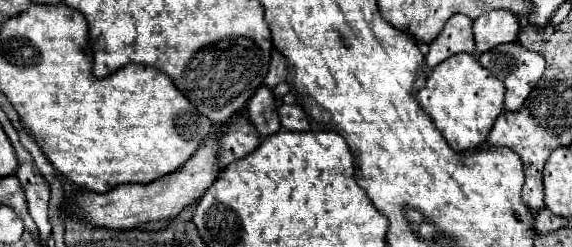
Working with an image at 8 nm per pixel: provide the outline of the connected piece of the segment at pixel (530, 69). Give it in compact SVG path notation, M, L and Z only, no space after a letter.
M519 43L499 45L483 53L479 63L505 83L505 111L519 111L545 71L545 59Z

